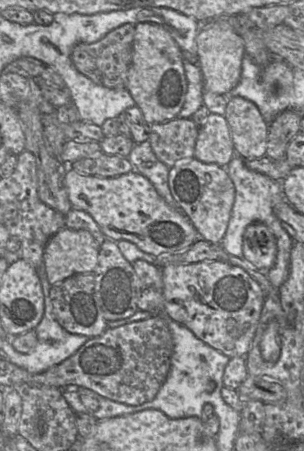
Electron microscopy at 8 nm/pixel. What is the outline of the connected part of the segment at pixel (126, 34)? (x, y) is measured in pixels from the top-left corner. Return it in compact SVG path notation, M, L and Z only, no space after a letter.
M124 24L94 43L79 43L71 52L75 68L98 85L110 89L126 89L127 73L132 60L134 24Z

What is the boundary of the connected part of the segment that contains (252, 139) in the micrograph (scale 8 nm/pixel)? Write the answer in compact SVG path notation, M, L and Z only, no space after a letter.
M240 96L228 98L224 117L231 131L236 155L243 159L265 156L269 123L264 121L252 101Z

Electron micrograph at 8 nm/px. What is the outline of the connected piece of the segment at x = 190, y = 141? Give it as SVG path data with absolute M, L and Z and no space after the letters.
M190 118L151 124L149 142L158 160L168 168L194 157L199 126Z

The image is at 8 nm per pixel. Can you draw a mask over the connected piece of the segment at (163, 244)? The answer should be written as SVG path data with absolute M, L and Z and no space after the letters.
M68 166L64 181L73 208L88 213L109 240L132 242L156 257L184 251L199 237L188 218L167 204L152 183L136 171L105 178L82 175Z

